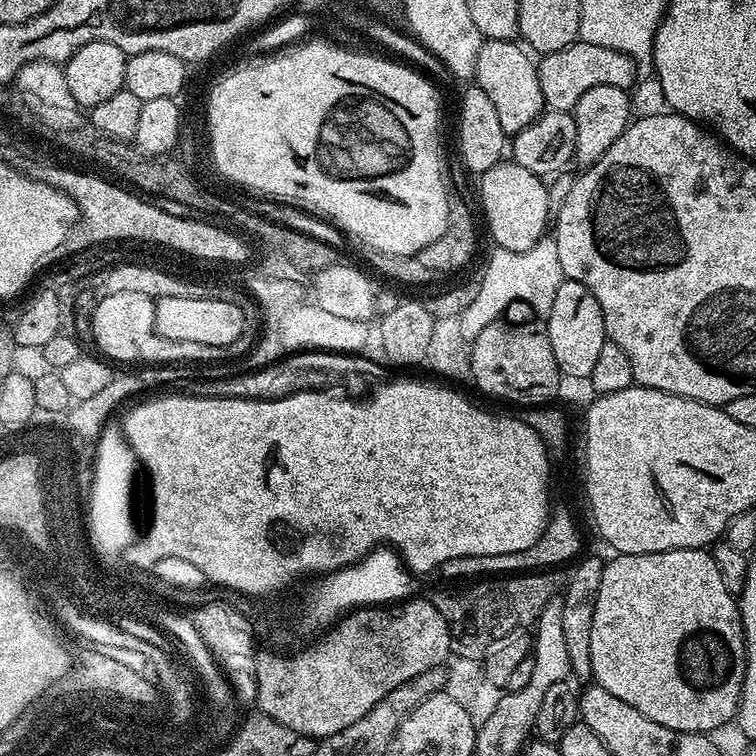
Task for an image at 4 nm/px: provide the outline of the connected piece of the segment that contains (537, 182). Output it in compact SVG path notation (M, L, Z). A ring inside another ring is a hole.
M501 162L482 173L479 180L480 204L484 207L484 220L495 247L528 251L546 236L544 227L550 224L550 205L548 184L541 177L514 162Z

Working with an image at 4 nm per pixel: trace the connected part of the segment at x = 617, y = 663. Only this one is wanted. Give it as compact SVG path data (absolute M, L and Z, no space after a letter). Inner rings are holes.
M679 548L629 556L616 554L611 558L613 560L609 559L604 566L594 606L594 626L590 630L592 680L610 690L614 698L622 698L626 706L634 706L634 710L650 718L650 722L658 722L658 726L666 726L670 730L712 734L715 728L720 728L723 724L731 725L735 721L736 711L740 709L740 695L744 685L744 627L740 621L737 597L732 596L730 590L726 590L726 585L722 582L722 573L718 571L718 562L712 557L711 551L703 548Z

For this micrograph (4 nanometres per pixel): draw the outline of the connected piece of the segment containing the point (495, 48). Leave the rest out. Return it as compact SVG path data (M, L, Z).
M484 40L478 50L478 66L474 80L486 94L486 98L494 102L498 122L502 122L502 130L506 134L521 132L545 111L542 86L538 84L536 73L538 64L531 58L533 59L519 43L510 40Z

